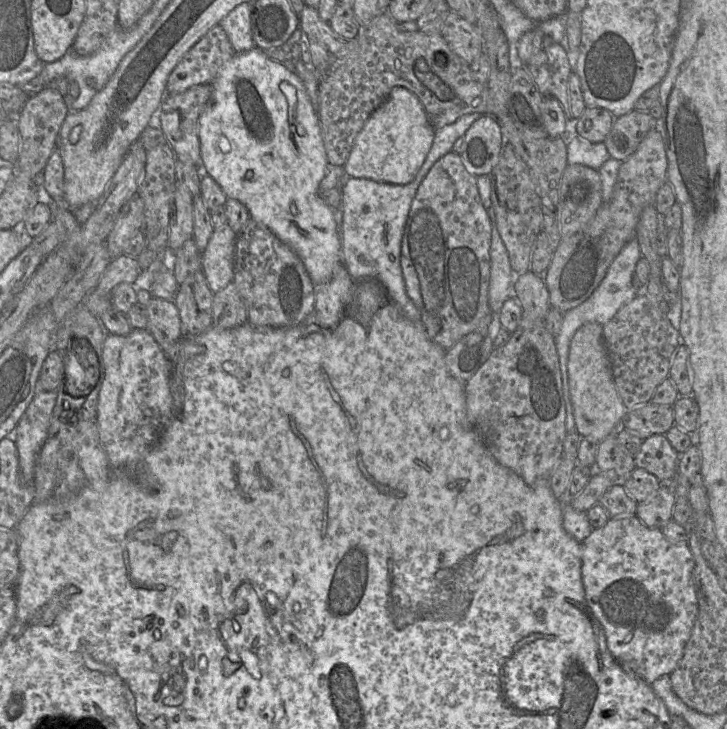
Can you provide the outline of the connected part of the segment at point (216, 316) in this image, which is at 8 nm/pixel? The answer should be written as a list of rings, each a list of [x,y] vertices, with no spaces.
[[[231,282],[214,294],[212,304],[212,326],[232,329],[247,322],[247,309],[235,285]]]

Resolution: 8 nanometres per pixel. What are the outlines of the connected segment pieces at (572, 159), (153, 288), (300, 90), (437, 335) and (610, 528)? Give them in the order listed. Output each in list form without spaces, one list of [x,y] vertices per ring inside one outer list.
[[[573,137],[567,143],[568,165],[584,165],[595,170],[610,159],[605,143],[591,143],[582,137]]]
[[[172,259],[163,264],[160,274],[142,270],[134,286],[137,290],[144,288],[150,291],[154,298],[173,301],[179,290],[179,284],[173,273]]]
[[[256,46],[236,53],[224,64],[212,84],[212,94],[198,123],[200,156],[205,174],[211,176],[228,198],[246,206],[250,219],[271,230],[301,258],[317,287],[331,279],[343,265],[337,214],[320,196],[319,186],[329,162],[318,112],[298,74],[271,59]]]
[[[451,151],[435,162],[417,189],[416,195],[412,200],[403,231],[400,258],[406,293],[419,311],[421,322],[430,340],[445,350],[452,348],[458,341],[463,339],[468,334],[476,331],[481,325],[489,325],[494,321],[494,314],[491,312],[488,301],[490,280],[490,246],[491,223],[487,210],[481,202],[477,188],[477,177],[470,174],[466,170],[459,154]]]
[[[636,516],[611,518],[581,543],[581,579],[585,601],[601,625],[611,655],[643,683],[669,676],[683,657],[698,616],[693,583],[694,559],[688,542],[672,543],[661,529],[649,528]]]

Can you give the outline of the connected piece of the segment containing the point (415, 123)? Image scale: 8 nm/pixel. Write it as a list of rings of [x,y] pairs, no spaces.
[[[394,87],[357,135],[343,166],[346,177],[396,185],[408,184],[423,165],[433,144],[434,134],[435,130],[417,96],[404,87]]]

